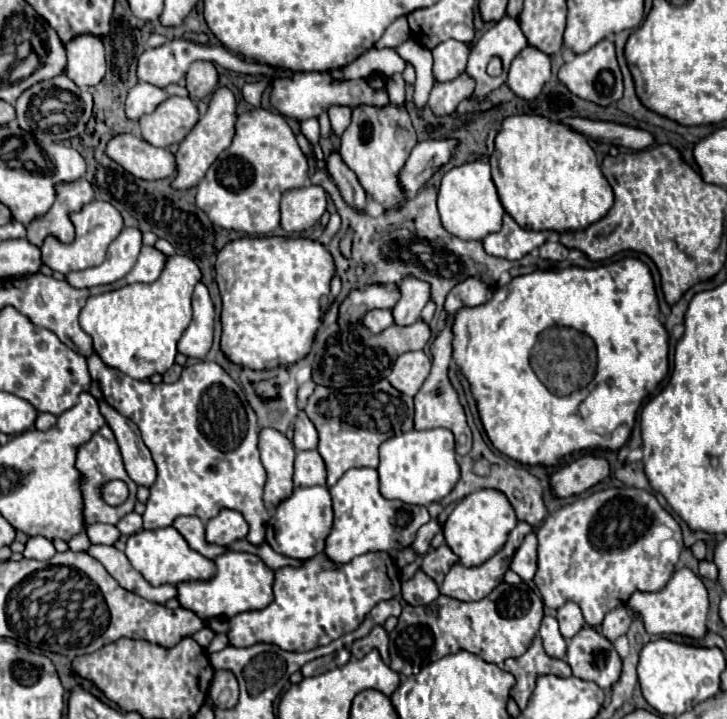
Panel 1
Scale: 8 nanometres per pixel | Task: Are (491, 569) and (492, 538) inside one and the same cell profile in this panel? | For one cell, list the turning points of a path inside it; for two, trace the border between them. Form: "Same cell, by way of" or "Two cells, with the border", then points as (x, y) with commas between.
Two cells, with the border (459, 561), (464, 566), (481, 566), (506, 545), (510, 532), (517, 526), (519, 521)

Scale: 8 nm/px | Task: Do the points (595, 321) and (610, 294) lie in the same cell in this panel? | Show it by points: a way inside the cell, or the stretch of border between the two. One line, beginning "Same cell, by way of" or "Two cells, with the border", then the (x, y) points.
Same cell, by way of (602, 310)

